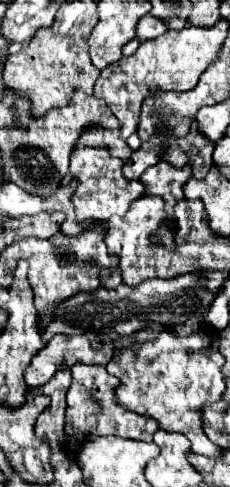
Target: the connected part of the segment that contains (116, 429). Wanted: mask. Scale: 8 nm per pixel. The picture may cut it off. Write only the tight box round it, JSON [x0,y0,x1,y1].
[66,365,158,441]

